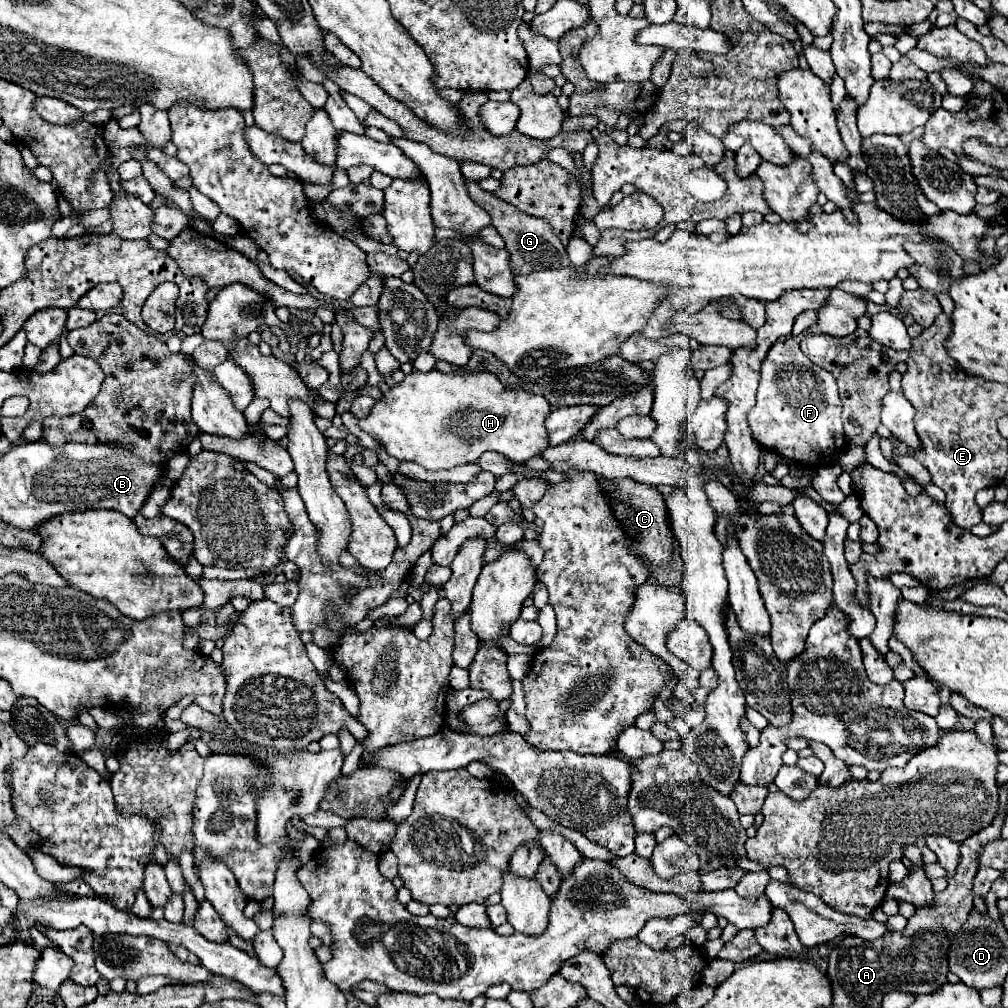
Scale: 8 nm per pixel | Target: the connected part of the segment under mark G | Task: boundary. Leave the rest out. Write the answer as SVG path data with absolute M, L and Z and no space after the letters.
M467 180L467 188L471 198L489 212L493 226L497 228L497 232L501 234L501 238L505 240L505 248L509 252L509 266L513 270L513 274L531 274L537 270L543 270L547 266L559 266L559 268L571 268L571 260L563 248L563 244L559 242L559 238L555 236L555 232L551 232L551 226L545 220L527 216L523 212L519 212L517 208L511 208L511 204L503 204L495 194L481 190L475 182Z

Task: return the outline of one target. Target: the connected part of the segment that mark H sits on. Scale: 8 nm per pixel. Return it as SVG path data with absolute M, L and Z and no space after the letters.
M413 368L401 384L383 392L381 400L375 400L371 412L359 420L359 428L377 440L385 452L397 460L407 460L423 466L425 470L445 470L479 460L487 450L499 452L513 462L527 462L531 456L541 454L547 448L547 432L543 428L551 406L543 396L535 396L523 390L511 390L495 378L491 372L469 372L465 368L457 372L419 372Z

